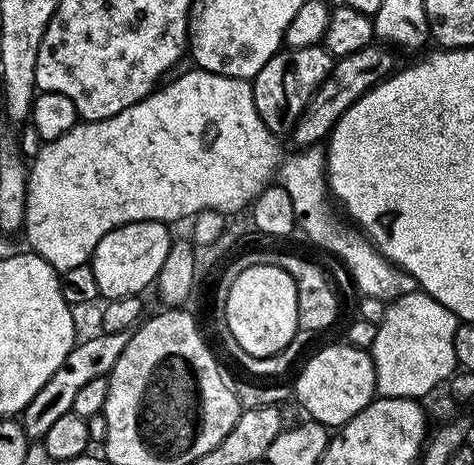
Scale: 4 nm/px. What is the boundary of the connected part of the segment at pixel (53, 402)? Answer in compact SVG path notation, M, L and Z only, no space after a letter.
M104 331L99 334L92 335L89 339L81 338L75 343L70 349L66 361L62 361L62 365L58 365L54 377L50 377L50 381L46 381L46 385L42 385L42 389L38 389L38 393L34 393L34 401L30 401L30 405L26 405L26 409L22 412L22 422L29 440L43 440L45 433L57 423L58 417L62 417L62 413L72 410L74 397L78 397L78 392L89 381L98 381L112 374L118 357L122 357L122 349L126 349L126 345L130 341L132 331L122 333Z

